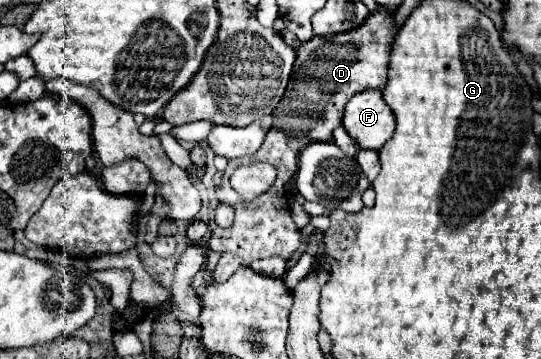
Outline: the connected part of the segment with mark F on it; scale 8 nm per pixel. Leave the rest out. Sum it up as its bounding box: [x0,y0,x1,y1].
[343,90,395,150]

